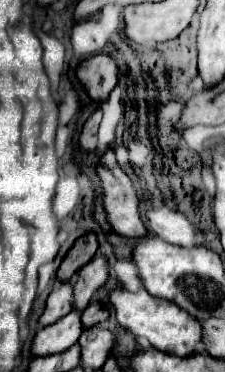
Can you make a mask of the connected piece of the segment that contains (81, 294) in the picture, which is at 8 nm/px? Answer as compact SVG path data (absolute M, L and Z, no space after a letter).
M95 256L89 264L85 264L75 284L75 308L85 310L93 294L107 282L107 278L109 278L109 266L105 256Z

